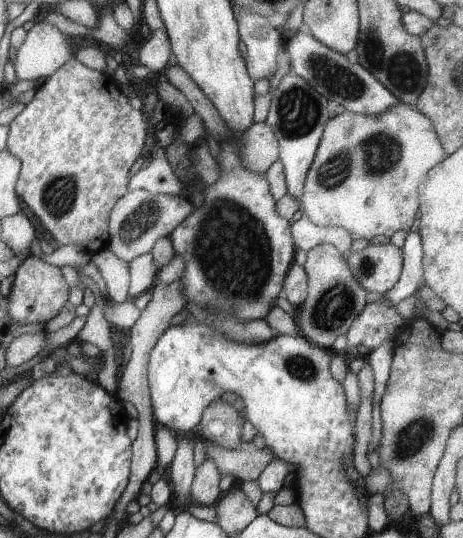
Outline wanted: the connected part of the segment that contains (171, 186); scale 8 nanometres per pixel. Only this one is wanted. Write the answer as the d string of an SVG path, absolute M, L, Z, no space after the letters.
M159 144L154 147L149 166L131 177L129 190L147 190L152 194L181 196L185 192L166 158L166 150Z

